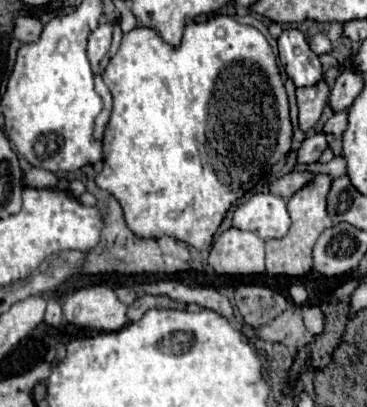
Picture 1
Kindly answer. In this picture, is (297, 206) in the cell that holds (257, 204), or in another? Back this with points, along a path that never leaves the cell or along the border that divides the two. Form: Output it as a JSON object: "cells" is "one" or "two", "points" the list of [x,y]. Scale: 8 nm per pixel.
{"cells":"two","points":[[265,240],[281,239],[288,233],[291,219],[288,213],[287,200]]}

